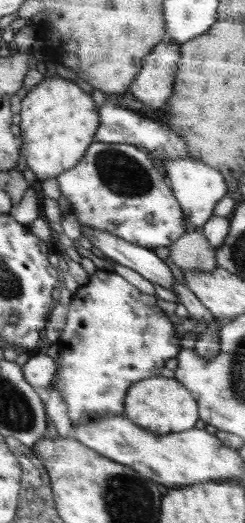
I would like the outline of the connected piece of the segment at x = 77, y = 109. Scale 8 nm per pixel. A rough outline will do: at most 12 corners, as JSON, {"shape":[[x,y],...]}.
{"shape":[[52,76],[22,101],[22,153],[40,180],[74,169],[99,131],[78,83]]}

